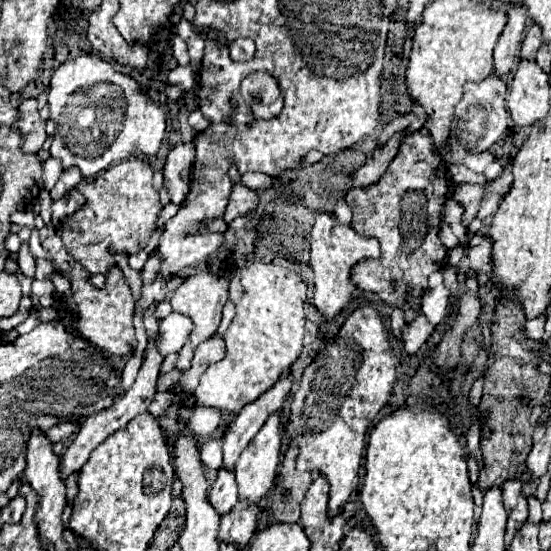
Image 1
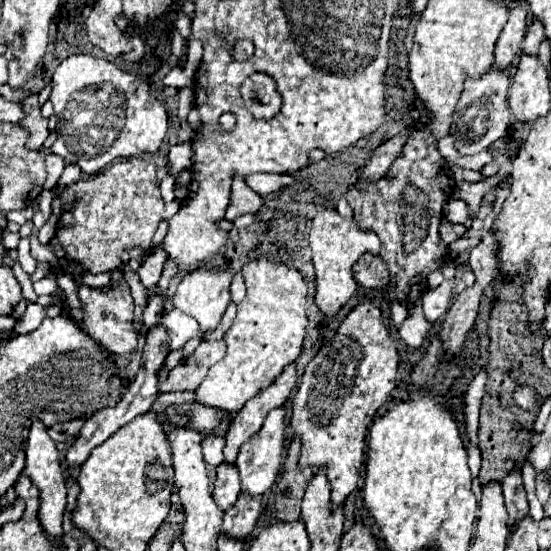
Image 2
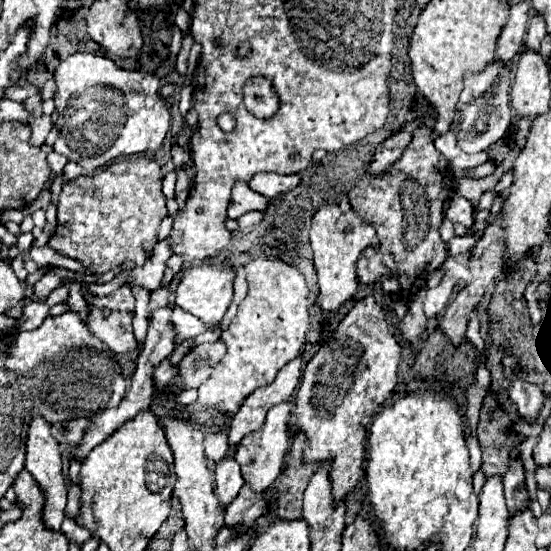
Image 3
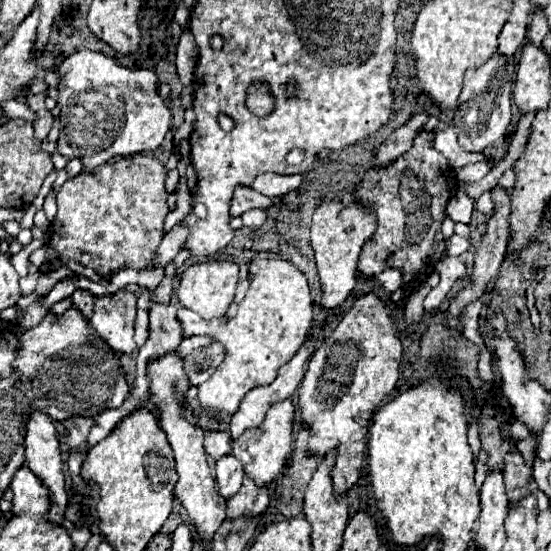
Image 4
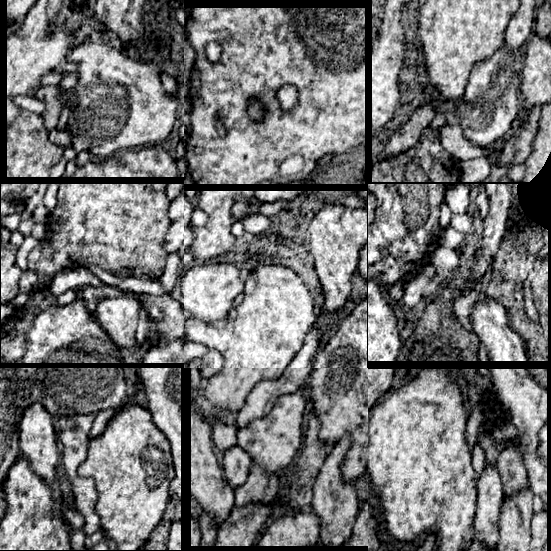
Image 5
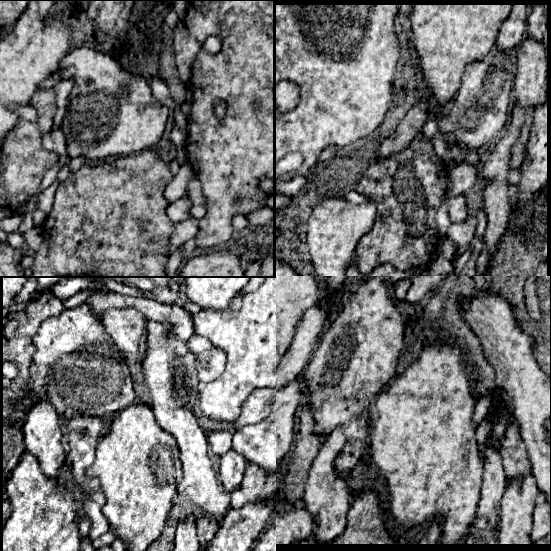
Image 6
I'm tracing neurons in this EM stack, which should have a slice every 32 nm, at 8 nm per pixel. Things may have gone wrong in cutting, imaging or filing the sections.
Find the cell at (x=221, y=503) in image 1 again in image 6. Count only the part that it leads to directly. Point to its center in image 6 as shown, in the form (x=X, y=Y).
(x=231, y=470)

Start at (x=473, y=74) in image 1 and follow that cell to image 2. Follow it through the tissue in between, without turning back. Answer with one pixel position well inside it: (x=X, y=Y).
(x=455, y=38)

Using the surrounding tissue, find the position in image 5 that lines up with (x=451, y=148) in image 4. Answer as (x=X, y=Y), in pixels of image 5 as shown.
(x=456, y=145)

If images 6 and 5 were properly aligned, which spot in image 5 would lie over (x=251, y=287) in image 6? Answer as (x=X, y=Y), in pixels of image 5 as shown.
(x=247, y=292)

